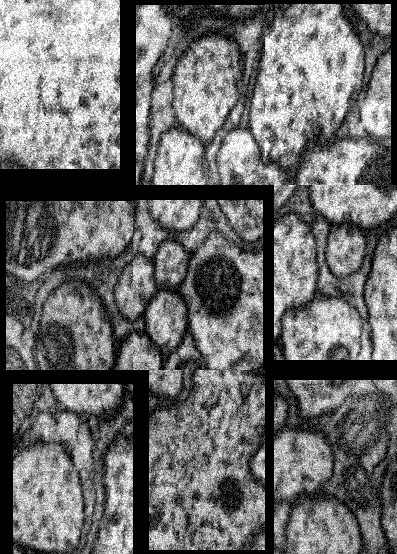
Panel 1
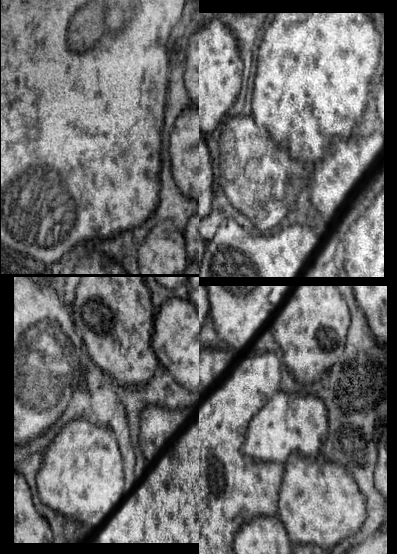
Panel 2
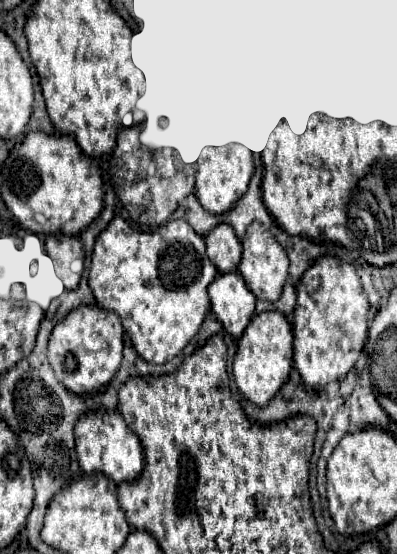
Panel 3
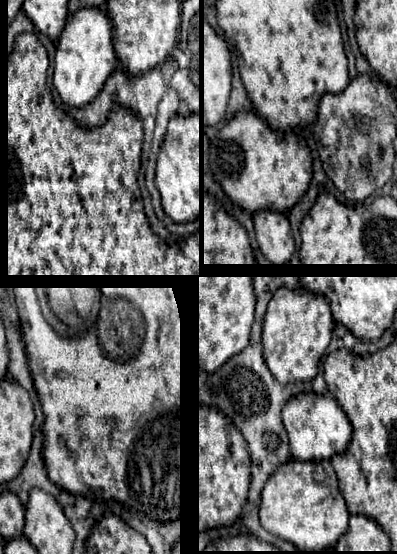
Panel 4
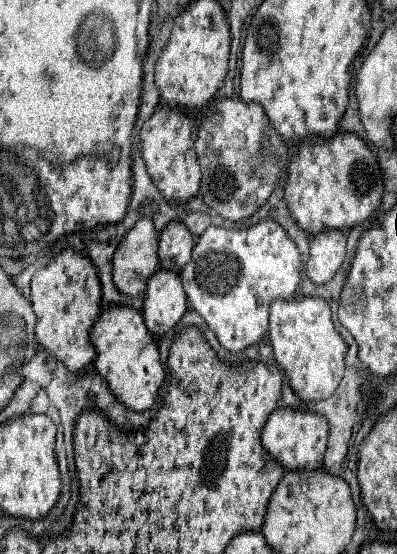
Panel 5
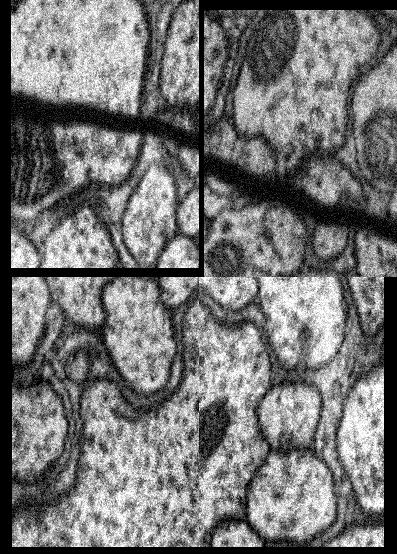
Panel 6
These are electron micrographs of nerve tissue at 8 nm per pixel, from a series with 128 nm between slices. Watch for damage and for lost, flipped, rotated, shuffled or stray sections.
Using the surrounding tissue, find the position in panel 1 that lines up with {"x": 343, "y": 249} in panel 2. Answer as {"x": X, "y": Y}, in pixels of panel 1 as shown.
{"x": 363, "y": 265}

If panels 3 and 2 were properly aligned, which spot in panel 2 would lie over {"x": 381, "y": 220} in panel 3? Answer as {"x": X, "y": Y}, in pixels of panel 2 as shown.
{"x": 40, "y": 215}

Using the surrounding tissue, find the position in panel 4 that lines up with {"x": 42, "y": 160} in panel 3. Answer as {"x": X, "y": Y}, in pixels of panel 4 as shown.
{"x": 241, "y": 140}

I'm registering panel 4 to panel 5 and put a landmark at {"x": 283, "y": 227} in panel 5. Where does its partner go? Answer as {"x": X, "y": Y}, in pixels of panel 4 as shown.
{"x": 317, "y": 202}

